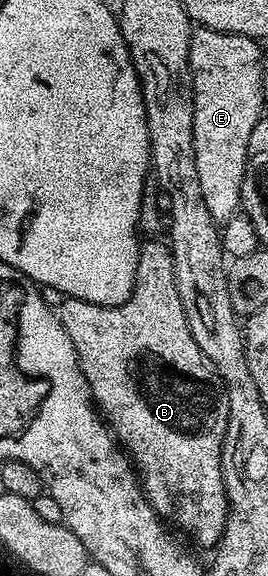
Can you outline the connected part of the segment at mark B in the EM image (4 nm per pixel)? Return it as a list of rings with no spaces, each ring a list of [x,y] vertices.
[[[147,240],[140,245],[135,287],[131,299],[127,302],[123,302],[120,306],[98,306],[76,298],[64,297],[57,307],[57,313],[65,332],[69,332],[69,340],[73,340],[73,348],[77,352],[83,375],[91,389],[91,397],[95,399],[95,405],[112,435],[117,439],[118,445],[129,455],[141,479],[147,503],[154,508],[164,523],[172,522],[177,529],[184,530],[197,545],[214,547],[223,536],[223,527],[227,525],[227,489],[223,483],[223,441],[229,420],[229,400],[227,390],[223,386],[223,379],[215,375],[215,369],[209,364],[201,348],[197,348],[197,340],[193,340],[193,332],[189,332],[189,320],[185,316],[185,308],[181,308],[181,296],[177,292],[175,283],[171,247],[166,241],[155,241],[159,240]]]

